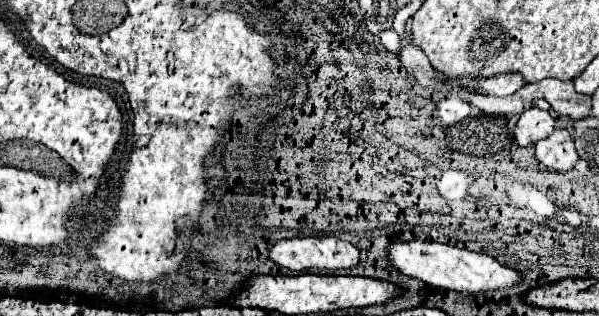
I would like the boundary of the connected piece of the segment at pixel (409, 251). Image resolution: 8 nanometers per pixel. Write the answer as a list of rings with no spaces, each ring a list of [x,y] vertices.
[[[423,240],[391,242],[387,248],[387,260],[389,260],[391,268],[399,270],[405,276],[417,278],[429,286],[457,290],[457,292],[469,292],[469,294],[509,288],[521,280],[519,272],[499,264],[495,258],[491,258],[487,254],[477,254],[477,252],[461,250],[461,248],[455,248],[449,244],[439,244],[439,242],[423,242]]]

